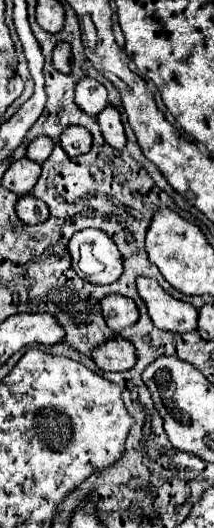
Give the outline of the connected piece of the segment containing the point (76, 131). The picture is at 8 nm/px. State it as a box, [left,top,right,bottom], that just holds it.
[59,125,91,157]

